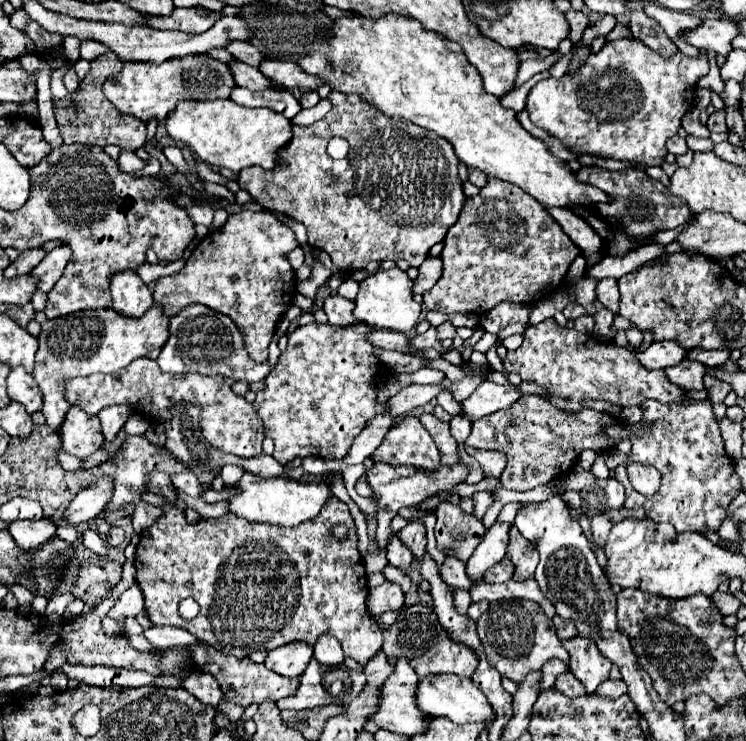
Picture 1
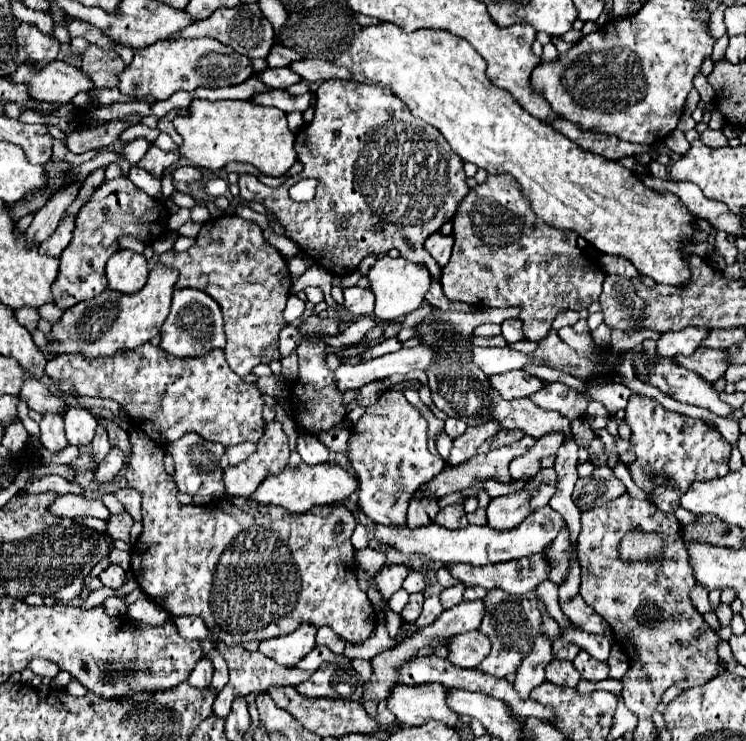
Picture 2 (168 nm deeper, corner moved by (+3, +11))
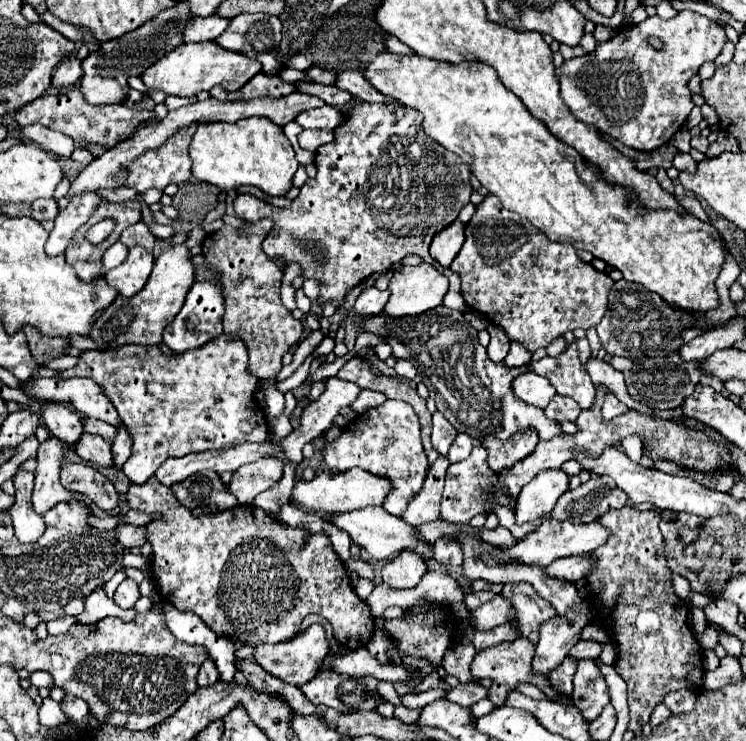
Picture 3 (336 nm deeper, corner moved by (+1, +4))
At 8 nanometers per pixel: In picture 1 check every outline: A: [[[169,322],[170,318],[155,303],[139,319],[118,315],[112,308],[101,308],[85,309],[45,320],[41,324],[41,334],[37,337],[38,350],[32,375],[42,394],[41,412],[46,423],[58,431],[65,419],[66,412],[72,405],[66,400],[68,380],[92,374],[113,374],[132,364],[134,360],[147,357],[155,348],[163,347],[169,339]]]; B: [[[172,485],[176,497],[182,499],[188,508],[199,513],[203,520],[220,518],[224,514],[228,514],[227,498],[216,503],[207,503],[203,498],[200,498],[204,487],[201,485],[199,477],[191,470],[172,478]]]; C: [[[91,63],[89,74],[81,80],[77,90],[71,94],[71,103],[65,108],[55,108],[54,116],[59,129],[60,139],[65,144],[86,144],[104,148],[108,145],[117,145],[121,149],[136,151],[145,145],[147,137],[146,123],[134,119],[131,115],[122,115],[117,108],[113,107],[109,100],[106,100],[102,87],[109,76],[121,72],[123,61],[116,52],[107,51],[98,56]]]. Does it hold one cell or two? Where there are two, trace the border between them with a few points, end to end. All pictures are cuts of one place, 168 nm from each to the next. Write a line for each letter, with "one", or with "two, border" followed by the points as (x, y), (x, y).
A: one
B: two, border (173, 488), (176, 487), (189, 495), (199, 498)
C: one

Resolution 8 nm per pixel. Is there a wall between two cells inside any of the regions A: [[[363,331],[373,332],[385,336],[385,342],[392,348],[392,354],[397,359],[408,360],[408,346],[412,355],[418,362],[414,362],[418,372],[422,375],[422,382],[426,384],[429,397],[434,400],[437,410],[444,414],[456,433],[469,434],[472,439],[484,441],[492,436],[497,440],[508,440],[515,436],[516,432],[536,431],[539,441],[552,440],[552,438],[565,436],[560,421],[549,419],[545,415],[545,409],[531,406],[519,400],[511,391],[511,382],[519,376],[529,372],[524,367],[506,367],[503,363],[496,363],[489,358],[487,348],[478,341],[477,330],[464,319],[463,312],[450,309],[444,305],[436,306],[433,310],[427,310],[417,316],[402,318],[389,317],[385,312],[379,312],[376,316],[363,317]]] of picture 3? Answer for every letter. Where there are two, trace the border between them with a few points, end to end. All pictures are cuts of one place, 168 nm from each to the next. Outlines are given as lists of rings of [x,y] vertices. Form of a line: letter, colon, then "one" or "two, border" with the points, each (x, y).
A: one

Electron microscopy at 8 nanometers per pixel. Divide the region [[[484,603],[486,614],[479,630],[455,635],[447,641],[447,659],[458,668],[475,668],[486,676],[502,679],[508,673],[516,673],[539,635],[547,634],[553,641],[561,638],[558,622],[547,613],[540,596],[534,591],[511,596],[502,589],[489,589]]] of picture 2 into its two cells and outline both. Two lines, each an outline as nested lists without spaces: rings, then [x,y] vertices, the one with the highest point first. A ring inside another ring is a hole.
[[[489,589],[484,603],[486,614],[479,631],[490,638],[491,651],[475,669],[486,676],[502,679],[508,673],[516,673],[539,635],[547,634],[553,641],[561,638],[558,622],[547,613],[540,596],[534,591],[511,596],[511,593],[506,593],[502,589]]]
[[[479,630],[461,633],[447,641],[448,660],[461,669],[474,669],[490,654],[490,638]]]

